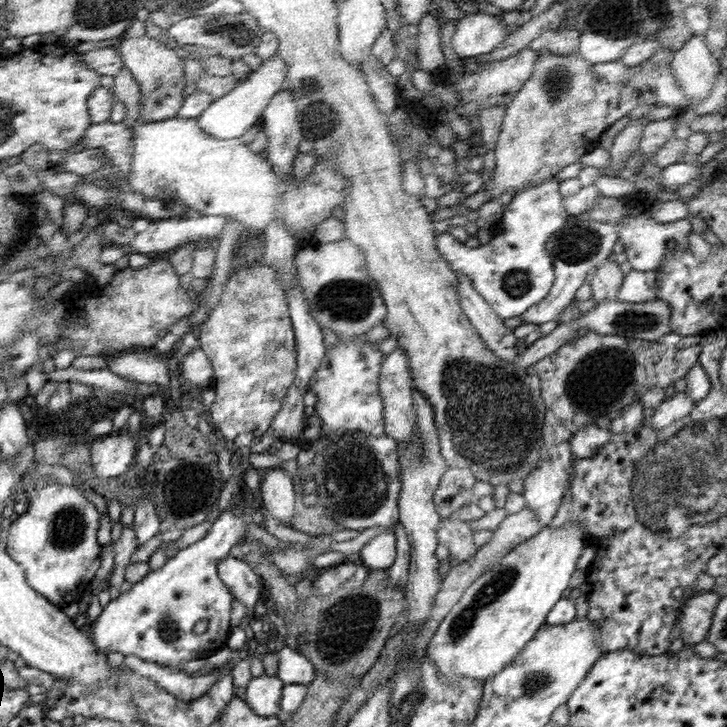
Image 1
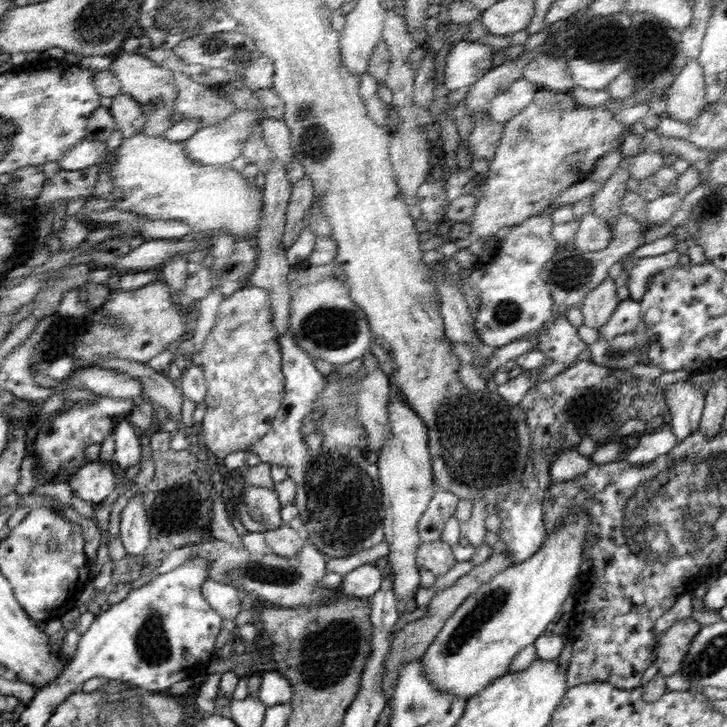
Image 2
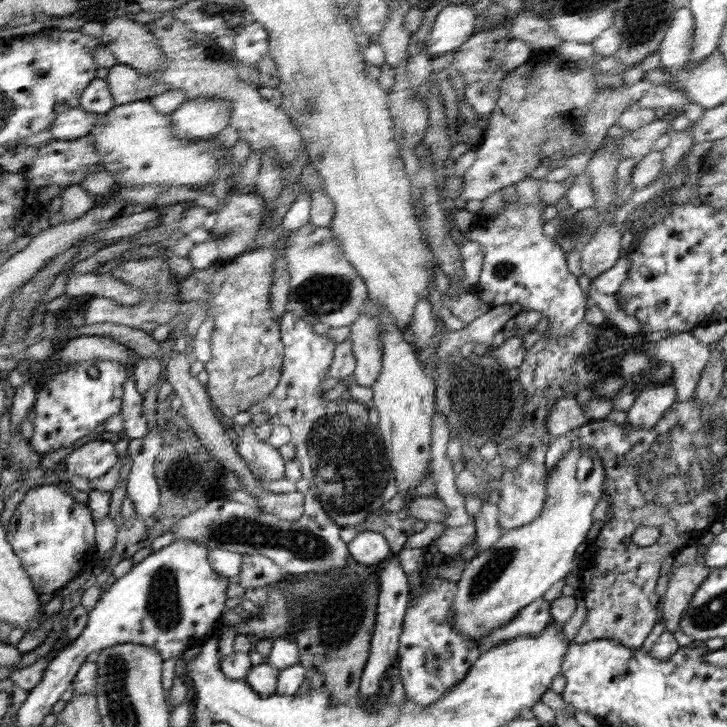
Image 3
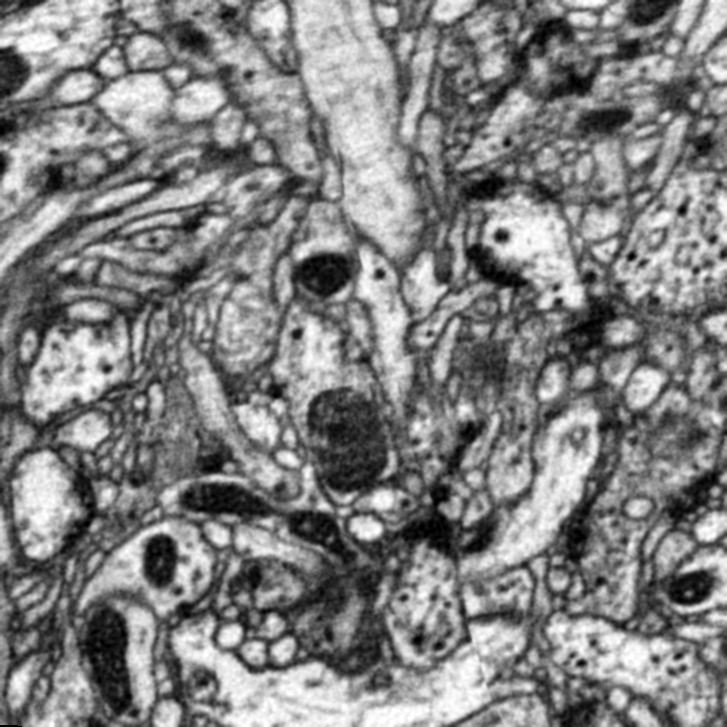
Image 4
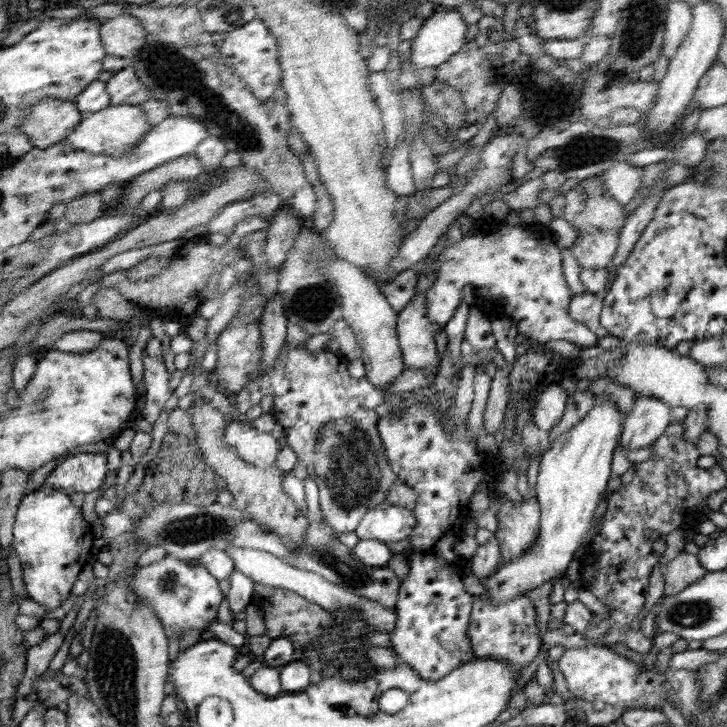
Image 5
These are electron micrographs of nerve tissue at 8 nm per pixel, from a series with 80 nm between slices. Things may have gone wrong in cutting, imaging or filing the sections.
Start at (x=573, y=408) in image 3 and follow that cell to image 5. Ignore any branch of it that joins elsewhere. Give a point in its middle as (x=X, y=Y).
(x=553, y=403)

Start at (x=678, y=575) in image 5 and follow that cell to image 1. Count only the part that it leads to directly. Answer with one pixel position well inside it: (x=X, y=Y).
(x=697, y=615)

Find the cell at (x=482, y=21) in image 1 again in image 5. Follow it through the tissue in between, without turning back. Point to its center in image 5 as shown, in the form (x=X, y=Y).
(x=444, y=34)

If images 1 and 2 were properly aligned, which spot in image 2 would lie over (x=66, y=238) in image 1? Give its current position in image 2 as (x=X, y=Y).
(x=59, y=255)

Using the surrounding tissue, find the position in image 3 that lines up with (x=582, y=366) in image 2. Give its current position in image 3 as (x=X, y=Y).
(x=584, y=321)

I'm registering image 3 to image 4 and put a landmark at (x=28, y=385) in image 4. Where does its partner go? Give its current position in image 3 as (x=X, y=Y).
(x=26, y=423)

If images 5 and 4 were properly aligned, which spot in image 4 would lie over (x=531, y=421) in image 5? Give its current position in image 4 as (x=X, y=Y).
(x=528, y=388)

